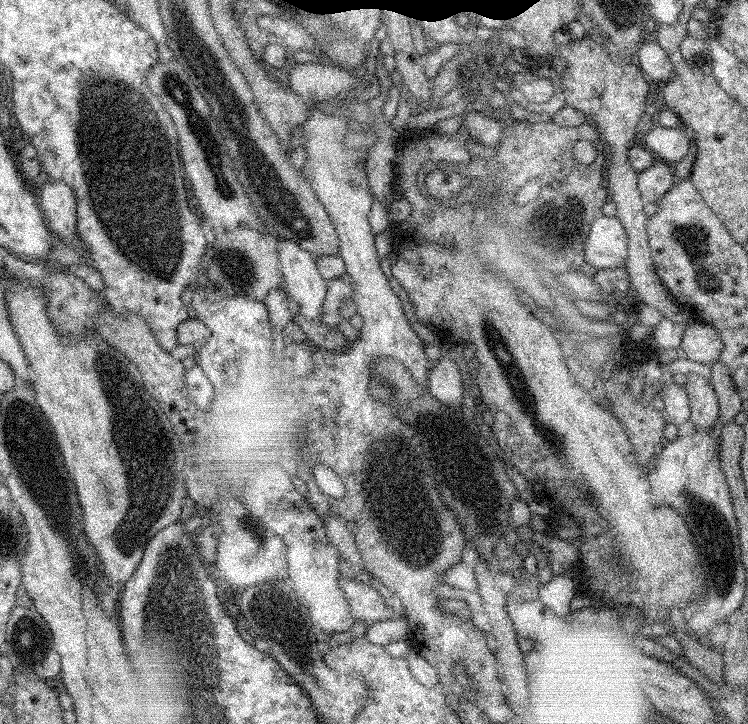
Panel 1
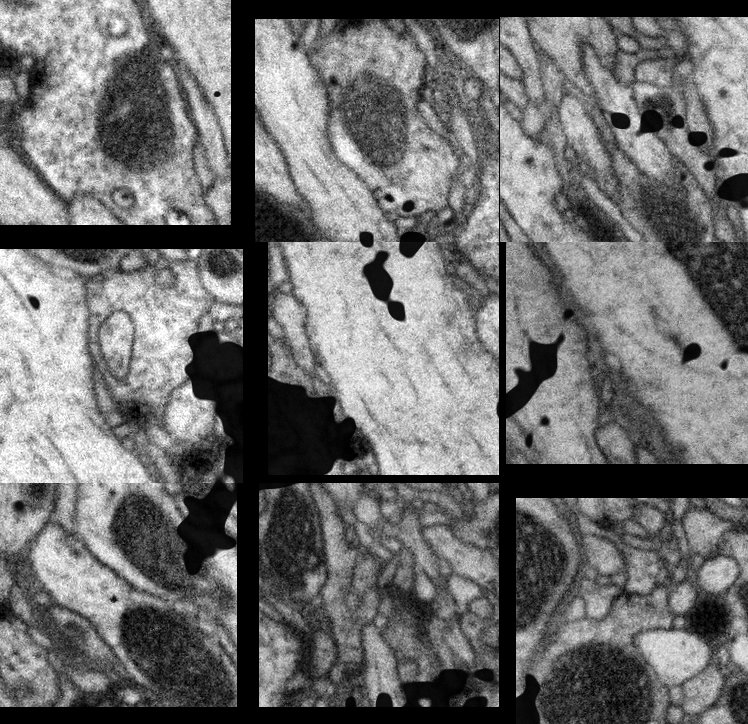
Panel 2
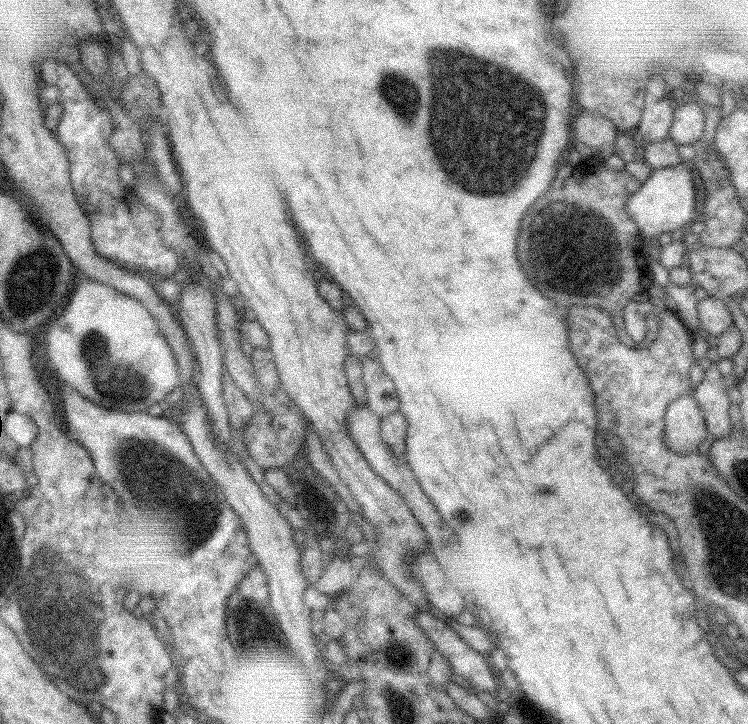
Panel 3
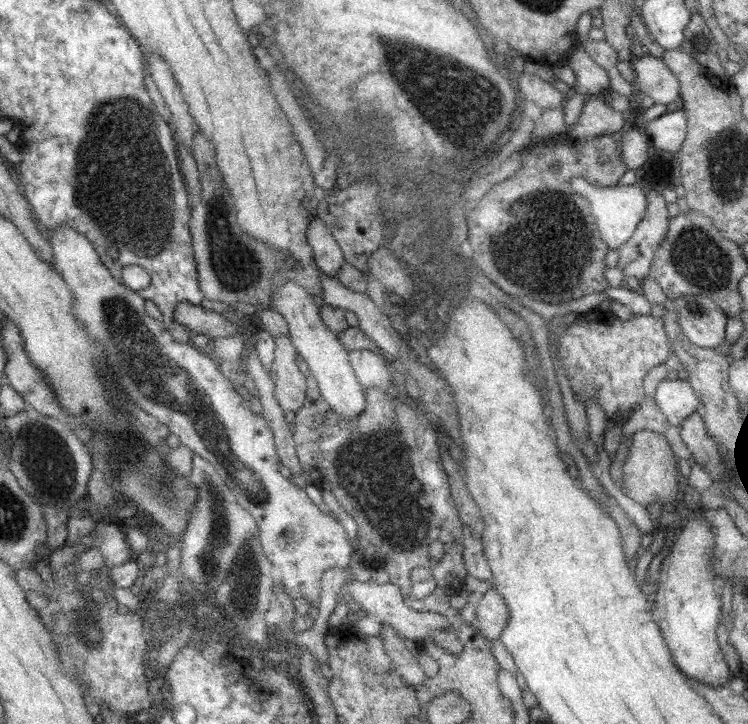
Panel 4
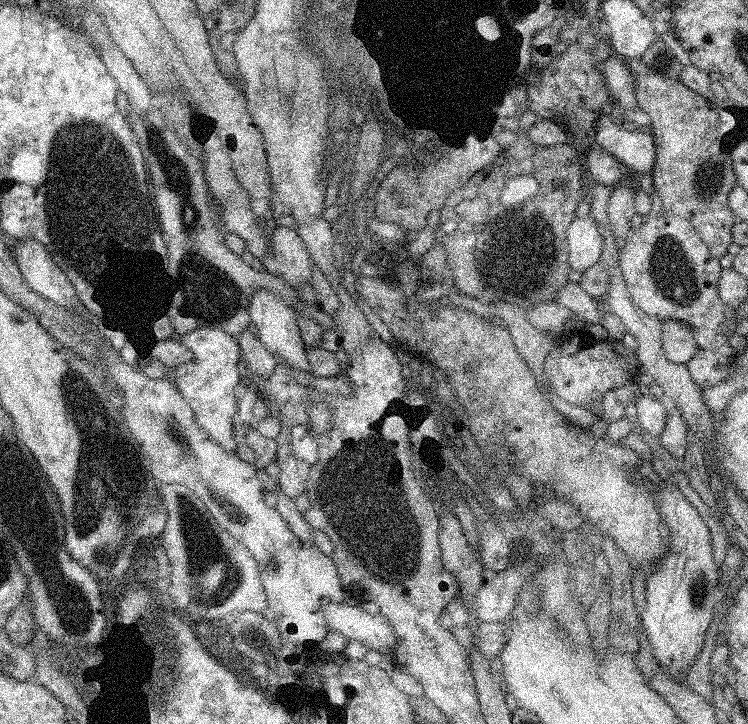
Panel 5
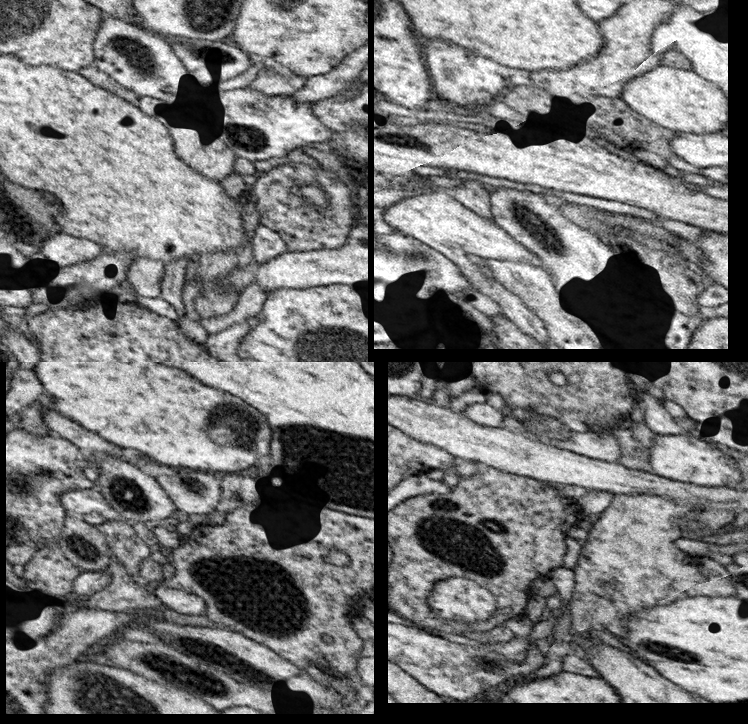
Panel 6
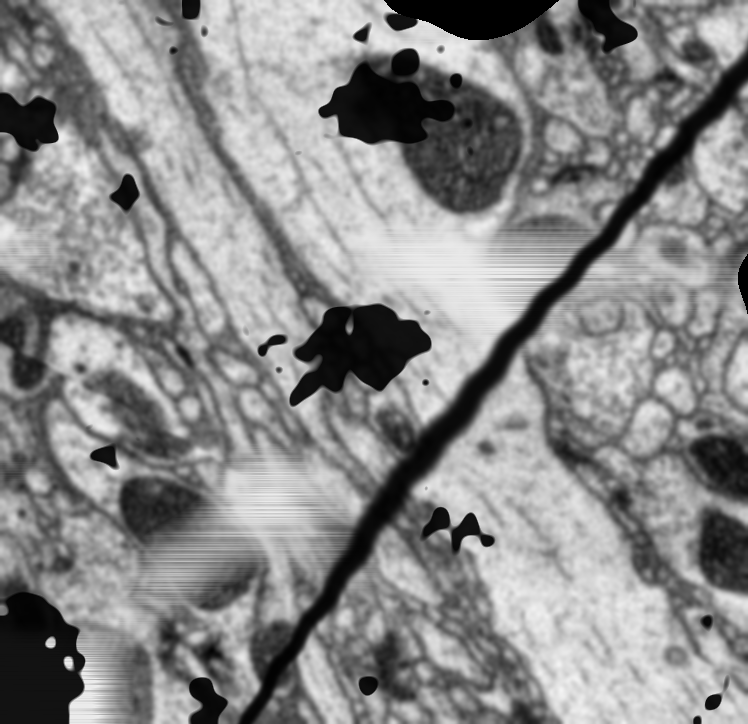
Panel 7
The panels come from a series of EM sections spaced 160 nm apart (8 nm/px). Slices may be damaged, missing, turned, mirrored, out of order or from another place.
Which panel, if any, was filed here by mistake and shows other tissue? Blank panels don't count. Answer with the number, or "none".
6

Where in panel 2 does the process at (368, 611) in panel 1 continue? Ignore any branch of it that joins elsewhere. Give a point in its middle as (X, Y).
(467, 561)

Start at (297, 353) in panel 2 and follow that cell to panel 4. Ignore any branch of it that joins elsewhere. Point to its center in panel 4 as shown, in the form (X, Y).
(492, 611)

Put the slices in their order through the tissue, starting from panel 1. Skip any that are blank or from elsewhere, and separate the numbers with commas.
1, 5, 4, 2, 7, 3

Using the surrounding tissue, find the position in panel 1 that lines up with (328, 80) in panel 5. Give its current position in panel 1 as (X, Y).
(367, 64)

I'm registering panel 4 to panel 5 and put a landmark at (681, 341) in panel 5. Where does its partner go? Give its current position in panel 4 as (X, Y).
(703, 325)

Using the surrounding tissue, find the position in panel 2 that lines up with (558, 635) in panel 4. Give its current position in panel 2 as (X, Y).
(366, 337)

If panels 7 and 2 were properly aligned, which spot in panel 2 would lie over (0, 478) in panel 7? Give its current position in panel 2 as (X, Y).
(2, 604)

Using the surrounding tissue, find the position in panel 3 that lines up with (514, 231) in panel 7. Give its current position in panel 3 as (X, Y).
(525, 210)

